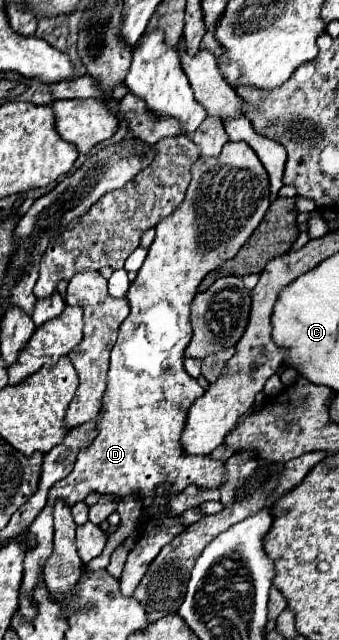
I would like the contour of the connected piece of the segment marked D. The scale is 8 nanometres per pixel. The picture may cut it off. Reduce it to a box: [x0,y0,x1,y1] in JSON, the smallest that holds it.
[19,142,269,622]

